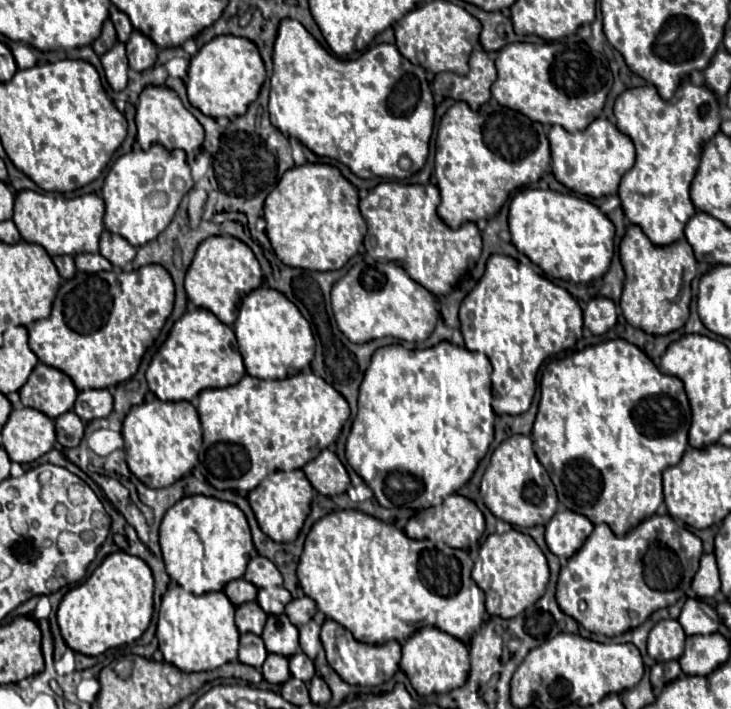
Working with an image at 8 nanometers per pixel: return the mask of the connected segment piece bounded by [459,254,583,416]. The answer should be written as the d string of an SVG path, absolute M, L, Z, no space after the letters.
M493 254L487 260L485 274L461 302L459 320L465 338L465 348L483 352L493 364L493 374L497 378L495 380L497 388L493 388L493 410L497 414L513 414L513 416L527 412L527 408L531 406L535 388L538 386L537 374L543 360L567 348L573 348L575 342L581 338L583 330L581 306L565 288L553 284L551 280L539 276L529 266L523 266L515 258L503 254Z

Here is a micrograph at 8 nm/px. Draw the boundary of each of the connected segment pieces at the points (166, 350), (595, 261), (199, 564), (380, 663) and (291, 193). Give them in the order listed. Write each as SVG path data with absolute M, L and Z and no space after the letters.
M195 308L185 312L171 328L165 342L153 354L147 368L149 390L167 402L193 400L205 388L223 388L239 382L243 378L245 366L237 350L237 340L233 328L223 324L213 312L205 308Z
M523 188L509 206L511 242L547 276L591 282L603 276L613 258L613 222L587 198L575 194L561 194L555 190Z
M203 494L185 496L167 510L159 528L159 544L167 574L193 594L223 590L229 580L245 574L253 554L251 530L241 508Z
M325 620L325 624L321 626L321 640L327 652L329 666L349 684L377 686L381 682L387 682L399 668L401 644L397 640L389 640L385 644L365 644L355 640L353 634L335 620Z
M307 162L287 170L263 206L267 236L279 260L287 266L323 272L345 266L367 234L359 202L357 188L333 164Z

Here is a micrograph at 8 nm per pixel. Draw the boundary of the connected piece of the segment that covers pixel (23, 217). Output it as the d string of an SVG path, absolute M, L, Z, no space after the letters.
M21 190L15 198L13 222L25 242L41 244L51 256L55 254L79 254L97 252L99 236L103 232L105 202L97 194L83 194L77 198L61 198L53 194Z

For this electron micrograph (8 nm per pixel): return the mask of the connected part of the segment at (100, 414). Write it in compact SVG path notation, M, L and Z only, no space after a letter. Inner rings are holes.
M107 388L83 390L79 392L73 410L75 414L79 414L79 418L83 418L83 422L89 422L95 418L107 418L107 414L111 414L113 410L113 396Z

